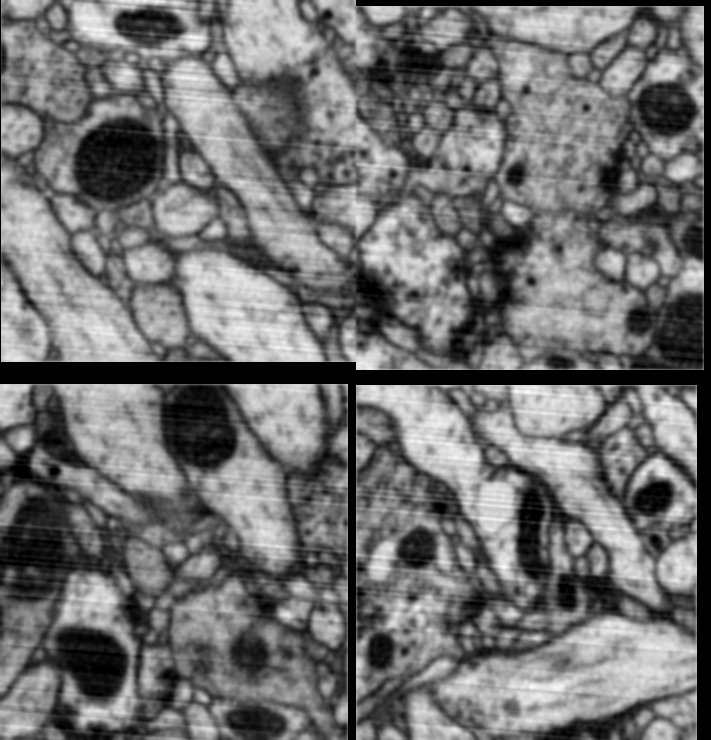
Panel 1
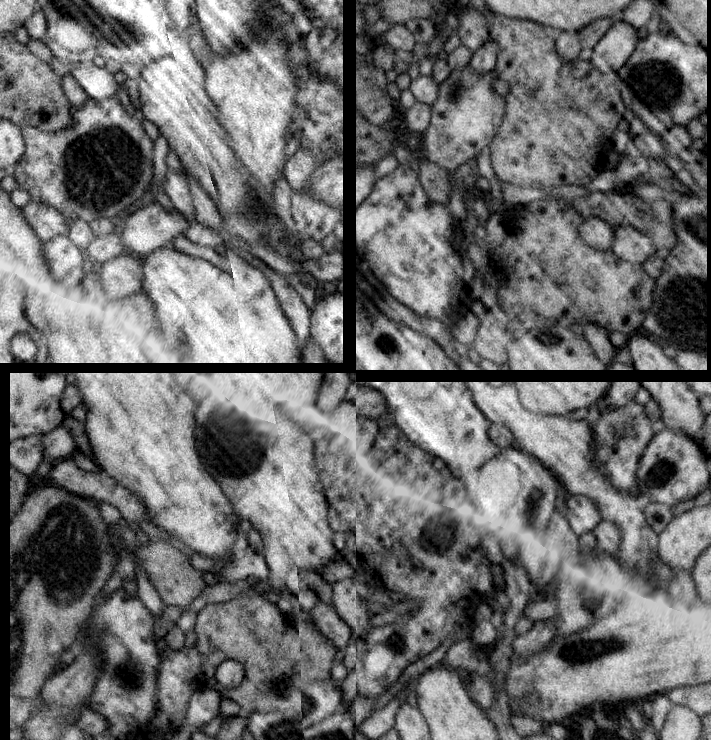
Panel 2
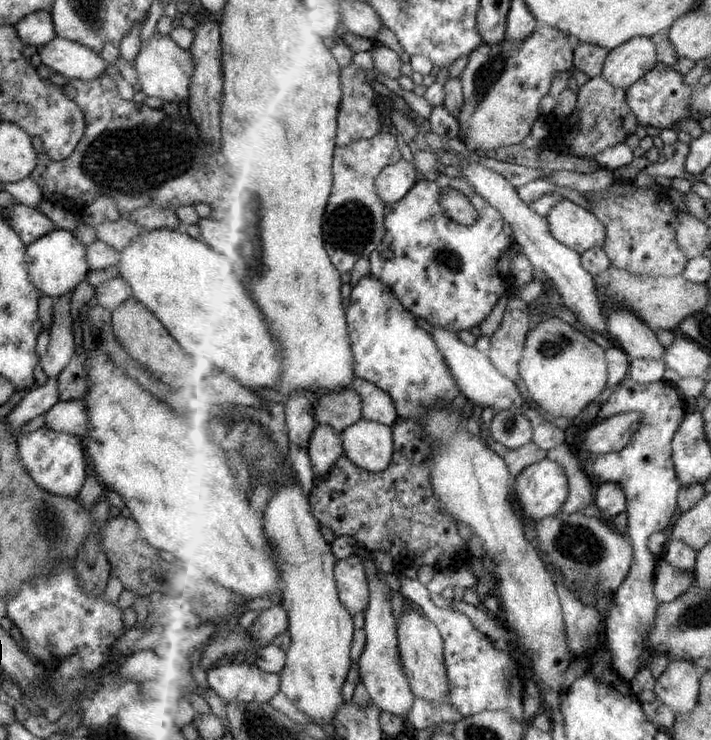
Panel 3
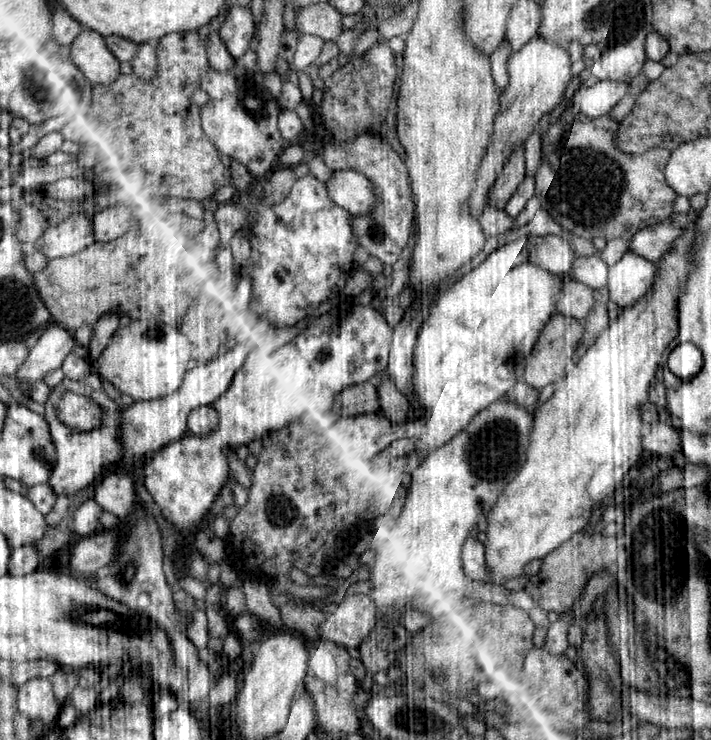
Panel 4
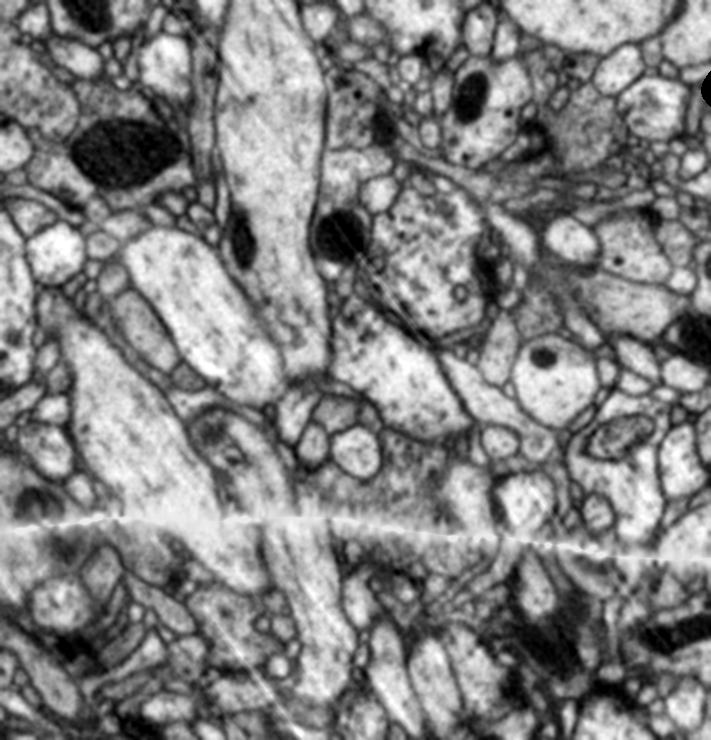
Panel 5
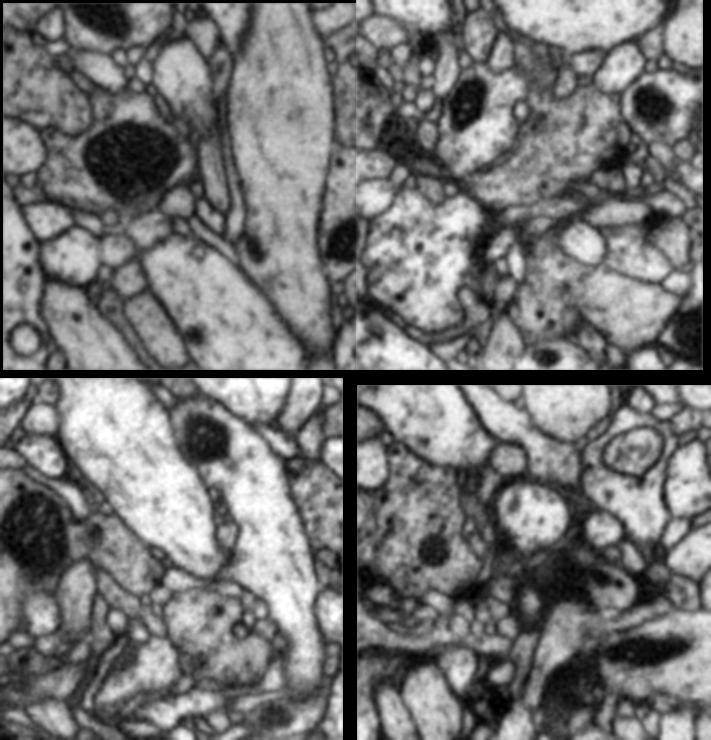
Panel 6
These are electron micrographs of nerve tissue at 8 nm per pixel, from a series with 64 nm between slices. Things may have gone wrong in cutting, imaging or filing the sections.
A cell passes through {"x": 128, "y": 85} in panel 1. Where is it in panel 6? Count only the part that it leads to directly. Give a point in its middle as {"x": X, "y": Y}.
{"x": 102, "y": 69}

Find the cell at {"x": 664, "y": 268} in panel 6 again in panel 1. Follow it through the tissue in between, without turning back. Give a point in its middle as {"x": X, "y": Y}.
{"x": 642, "y": 271}

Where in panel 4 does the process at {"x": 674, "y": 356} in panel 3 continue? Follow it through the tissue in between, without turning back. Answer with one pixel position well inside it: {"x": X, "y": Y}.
{"x": 0, "y": 361}

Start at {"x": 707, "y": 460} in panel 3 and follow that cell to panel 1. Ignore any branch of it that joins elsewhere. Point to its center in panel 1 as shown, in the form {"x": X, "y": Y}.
{"x": 659, "y": 494}

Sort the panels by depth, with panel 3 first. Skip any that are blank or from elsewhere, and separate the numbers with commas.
3, 5, 6, 4, 2, 1

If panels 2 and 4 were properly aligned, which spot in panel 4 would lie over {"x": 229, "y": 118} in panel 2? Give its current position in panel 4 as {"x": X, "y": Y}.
{"x": 471, "y": 136}

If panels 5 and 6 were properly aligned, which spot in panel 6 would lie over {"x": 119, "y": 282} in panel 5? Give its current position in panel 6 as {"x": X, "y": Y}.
{"x": 130, "y": 284}

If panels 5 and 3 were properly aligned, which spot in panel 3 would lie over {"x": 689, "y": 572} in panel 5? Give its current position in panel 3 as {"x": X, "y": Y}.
{"x": 682, "y": 566}

